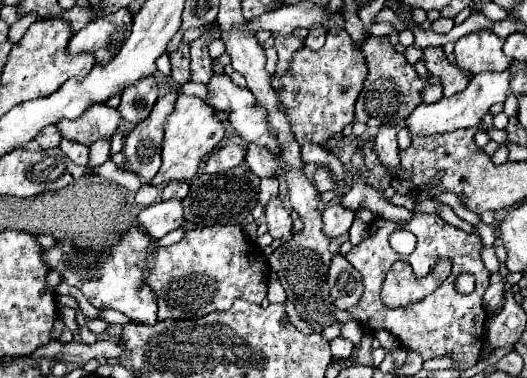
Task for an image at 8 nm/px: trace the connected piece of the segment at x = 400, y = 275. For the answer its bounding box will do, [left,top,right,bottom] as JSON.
[382,259,450,307]

